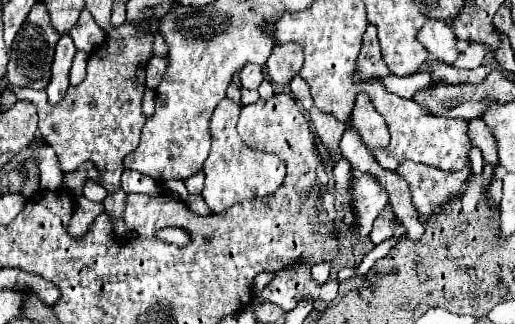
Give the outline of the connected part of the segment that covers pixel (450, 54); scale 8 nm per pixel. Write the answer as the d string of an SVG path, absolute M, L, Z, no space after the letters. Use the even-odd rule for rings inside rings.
M443 20L427 22L427 26L419 30L419 42L423 42L423 46L427 48L427 52L431 54L431 60L435 58L445 64L455 64L455 60L459 58L457 36L453 28Z

